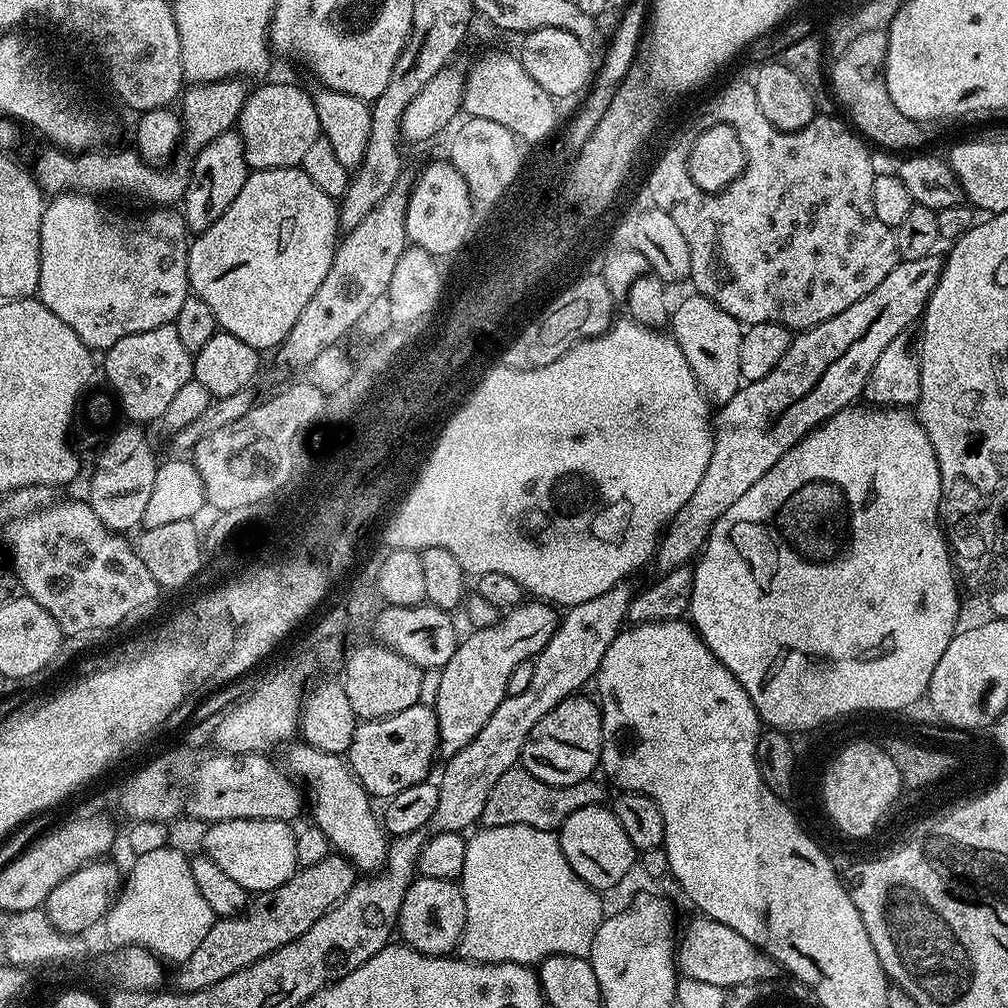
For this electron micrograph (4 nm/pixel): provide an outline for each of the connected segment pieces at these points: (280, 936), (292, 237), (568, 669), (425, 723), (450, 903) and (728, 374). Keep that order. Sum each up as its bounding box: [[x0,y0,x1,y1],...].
[[175,854,357,992],[188,167,341,350],[427,582,634,834],[346,702,440,800],[398,876,466,956],[670,294,744,406]]

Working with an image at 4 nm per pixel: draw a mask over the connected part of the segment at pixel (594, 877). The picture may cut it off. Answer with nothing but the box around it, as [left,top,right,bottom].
[558,804,638,890]

